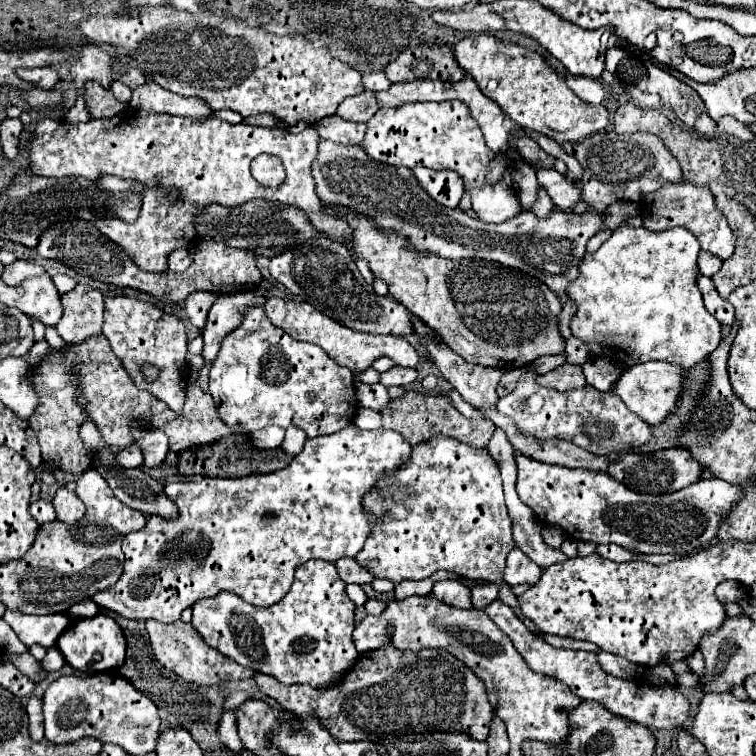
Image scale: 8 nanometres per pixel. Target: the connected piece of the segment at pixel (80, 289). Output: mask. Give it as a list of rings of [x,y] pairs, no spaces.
[[[75,285],[73,291],[61,295],[63,317],[57,323],[57,333],[69,345],[83,343],[87,337],[101,333],[103,325],[103,295],[91,285]]]

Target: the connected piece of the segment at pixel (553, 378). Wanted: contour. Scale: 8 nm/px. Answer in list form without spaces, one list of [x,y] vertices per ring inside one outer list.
[[[565,363],[561,367],[557,367],[551,373],[545,373],[539,377],[539,383],[543,387],[551,387],[557,391],[565,391],[565,389],[581,389],[587,385],[585,375],[581,371],[581,367],[575,367],[571,363]]]

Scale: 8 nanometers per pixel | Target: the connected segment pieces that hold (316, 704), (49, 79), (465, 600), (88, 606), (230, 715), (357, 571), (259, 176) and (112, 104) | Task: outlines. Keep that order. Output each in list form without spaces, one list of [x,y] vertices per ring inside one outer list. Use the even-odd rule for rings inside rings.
[[[381,647],[381,651],[363,653],[363,655],[357,657],[355,665],[335,685],[325,687],[325,689],[315,689],[315,687],[305,687],[305,685],[283,685],[275,677],[261,675],[261,673],[255,675],[255,681],[257,681],[259,689],[261,689],[261,693],[265,693],[267,697],[275,699],[285,711],[289,711],[293,715],[311,715],[311,713],[317,715],[319,721],[323,723],[323,727],[337,741],[377,741],[381,737],[403,737],[403,735],[409,735],[409,733],[427,733],[427,731],[469,731],[469,735],[473,735],[475,739],[485,739],[489,735],[489,727],[491,727],[491,721],[495,717],[495,711],[493,711],[493,707],[491,707],[491,703],[487,699],[485,685],[481,683],[481,679],[477,679],[477,675],[473,675],[473,671],[469,667],[461,665],[459,659],[455,659],[447,651],[437,651],[437,649],[423,649],[419,653],[413,653],[413,651],[397,651],[395,647]]]
[[[19,67],[17,69],[17,77],[25,79],[29,83],[33,83],[35,87],[41,89],[53,89],[59,83],[59,75],[53,67],[39,67],[39,69],[27,69],[27,67]]]
[[[457,579],[453,581],[437,581],[433,585],[433,595],[443,603],[457,607],[457,609],[471,609],[471,591]]]
[[[83,599],[81,603],[77,603],[77,605],[73,605],[73,607],[69,609],[69,615],[71,615],[73,619],[85,619],[85,617],[93,617],[93,615],[97,615],[97,613],[99,613],[99,607],[93,605],[91,599]]]
[[[229,709],[223,713],[221,721],[219,721],[219,731],[217,731],[219,739],[233,751],[241,751],[243,743],[239,739],[239,733],[237,733],[237,721],[235,721],[235,709]]]
[[[349,557],[339,559],[339,561],[335,563],[335,567],[337,567],[337,571],[339,571],[339,577],[341,577],[345,583],[365,585],[365,583],[371,583],[371,581],[375,579],[369,571],[365,571],[365,567],[361,567],[355,559],[349,559]]]
[[[259,155],[251,163],[251,175],[265,187],[279,187],[285,181],[283,163],[273,155]]]
[[[95,81],[85,83],[85,105],[93,119],[111,119],[111,115],[125,111],[125,105],[117,103],[113,93]]]

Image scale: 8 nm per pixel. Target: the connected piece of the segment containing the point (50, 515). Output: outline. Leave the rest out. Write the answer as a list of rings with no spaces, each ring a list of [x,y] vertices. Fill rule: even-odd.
[[[37,499],[37,501],[31,503],[29,509],[31,509],[33,519],[35,519],[39,525],[47,525],[47,523],[55,521],[55,511],[53,511],[53,505],[51,505],[49,501],[41,501],[41,499]]]

